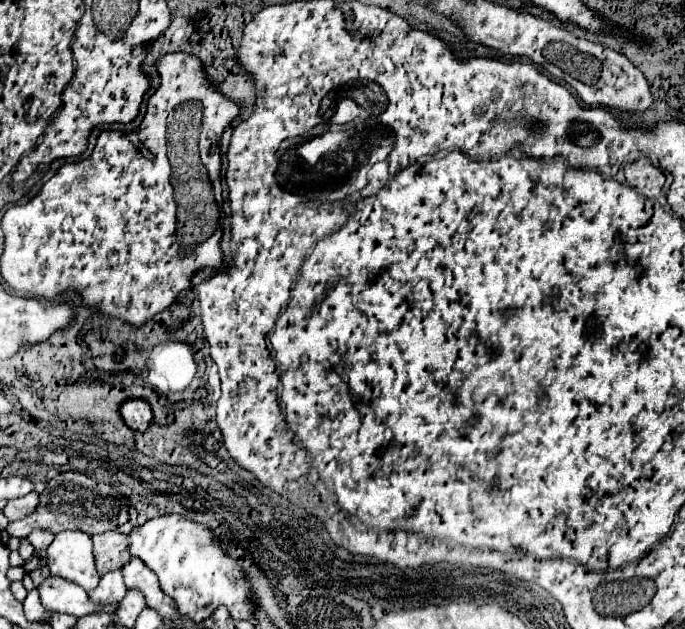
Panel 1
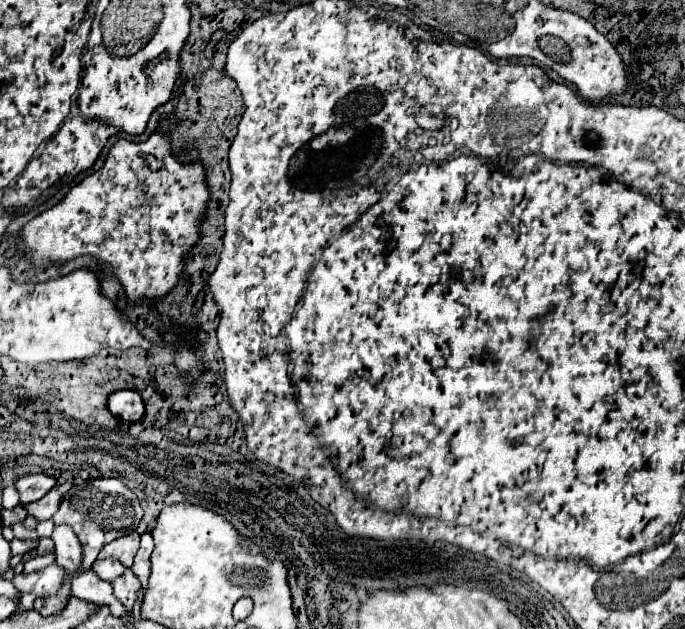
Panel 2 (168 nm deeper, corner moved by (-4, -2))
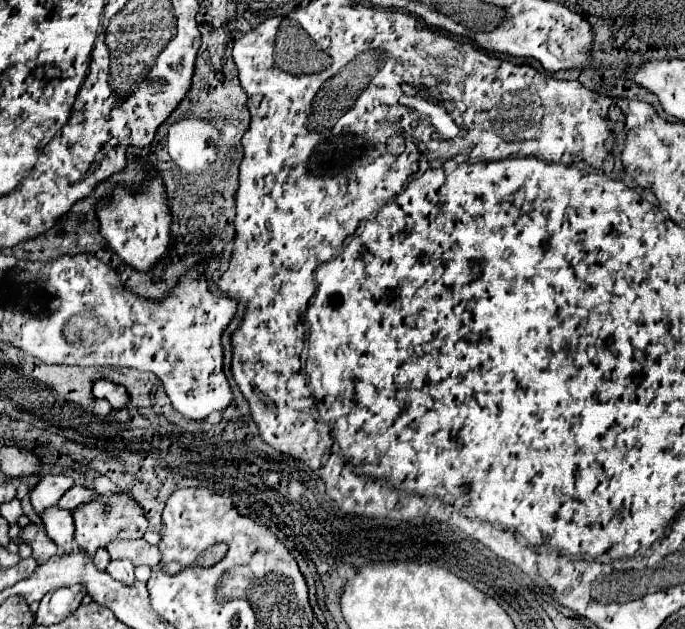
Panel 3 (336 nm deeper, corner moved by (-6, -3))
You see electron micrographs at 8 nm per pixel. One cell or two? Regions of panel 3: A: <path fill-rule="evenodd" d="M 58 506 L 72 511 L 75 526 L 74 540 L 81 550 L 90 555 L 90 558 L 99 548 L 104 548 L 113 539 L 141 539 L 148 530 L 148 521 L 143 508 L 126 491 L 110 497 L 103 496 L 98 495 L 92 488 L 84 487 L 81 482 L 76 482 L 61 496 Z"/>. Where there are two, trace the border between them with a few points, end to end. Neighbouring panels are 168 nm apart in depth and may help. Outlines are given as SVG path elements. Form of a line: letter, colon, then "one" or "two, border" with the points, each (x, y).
A: two, border (98, 495), (85, 503), (72, 512)

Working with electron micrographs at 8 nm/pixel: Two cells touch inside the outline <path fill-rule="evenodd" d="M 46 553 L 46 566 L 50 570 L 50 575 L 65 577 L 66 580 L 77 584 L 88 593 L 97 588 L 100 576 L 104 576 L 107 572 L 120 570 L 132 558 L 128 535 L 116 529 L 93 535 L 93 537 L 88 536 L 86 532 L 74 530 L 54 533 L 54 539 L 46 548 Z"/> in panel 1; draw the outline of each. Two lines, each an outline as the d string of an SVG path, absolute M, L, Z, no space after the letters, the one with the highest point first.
M116 529L93 535L92 545L95 567L99 577L104 576L107 572L120 570L132 558L128 535L118 532Z
M86 532L54 533L46 553L50 575L65 577L88 593L97 588L100 577L95 567L92 537Z

